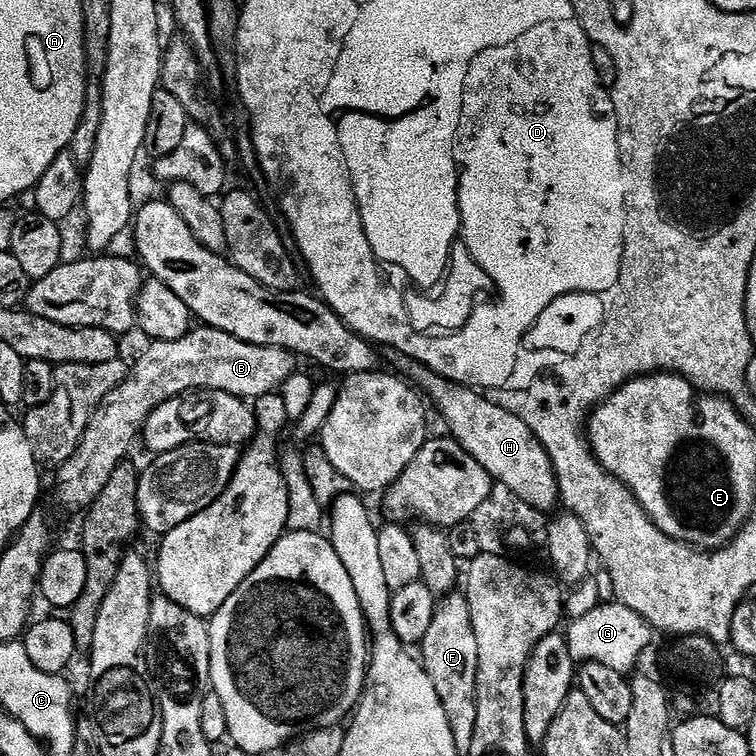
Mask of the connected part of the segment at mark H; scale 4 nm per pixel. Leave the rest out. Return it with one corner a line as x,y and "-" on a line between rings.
384,348
382,356
393,364
391,367
403,379
411,382
429,401
436,403
438,411
444,415
444,420
448,423
451,439
457,440
464,449
474,457
474,459
488,471
489,476
498,484
505,484
518,499
524,499
537,513
548,512
560,500
560,485
556,479
556,469
552,467
552,460
548,456
548,451
544,448
544,443
537,438
526,426
526,422
521,416
516,415
511,407
503,408
500,404
495,404
492,400
487,400
487,395
481,394
475,388
466,388
462,384
456,384
453,380
438,375
433,368
427,368
422,362
410,358
393,348

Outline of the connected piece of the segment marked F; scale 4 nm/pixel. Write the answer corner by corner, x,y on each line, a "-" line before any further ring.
452,594
443,599
436,609
436,623
430,626
426,638
422,641
424,656
422,663
428,671
430,682
434,682
434,690
442,702
452,733
457,745
468,750
472,747
472,739
476,733
476,709
478,707
478,638
472,625
472,611
468,609
467,595

